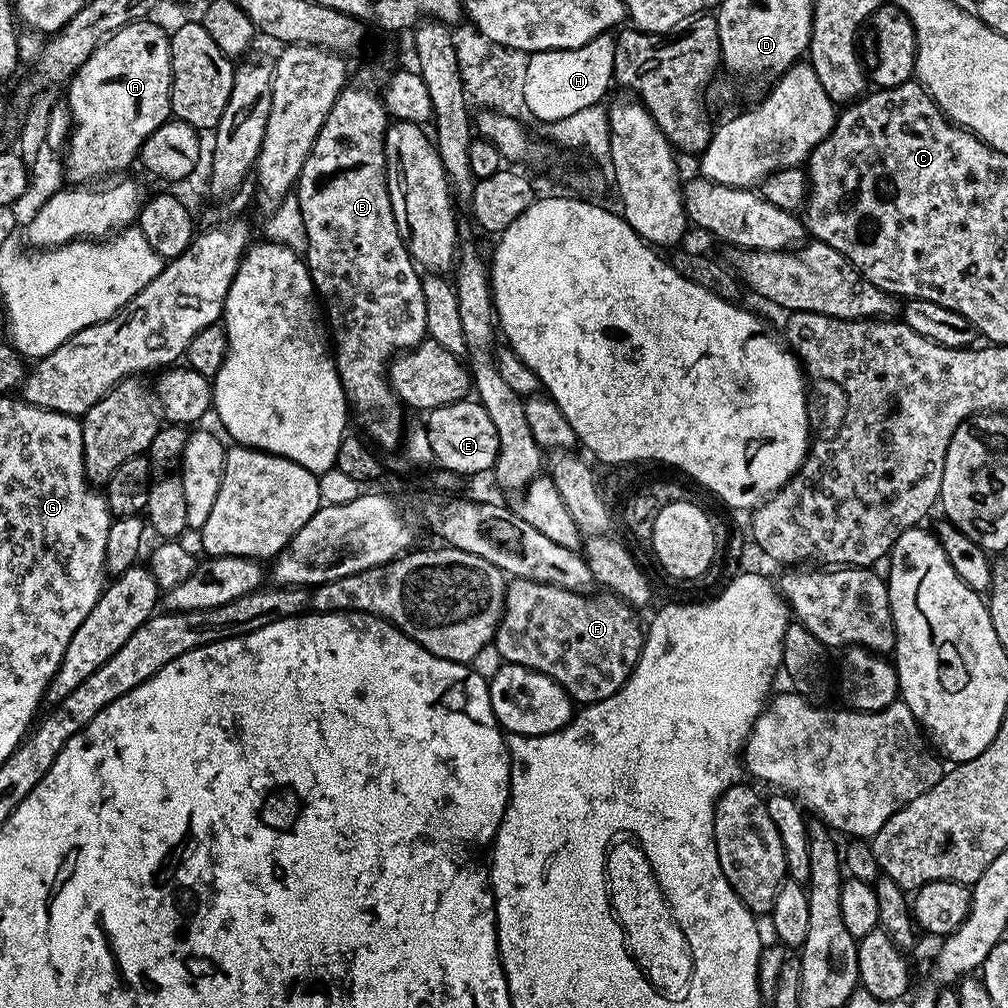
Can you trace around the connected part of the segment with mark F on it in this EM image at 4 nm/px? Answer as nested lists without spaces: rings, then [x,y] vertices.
[[[513,579],[506,590],[504,613],[496,631],[495,646],[504,664],[517,664],[554,678],[577,705],[602,702],[627,682],[644,647],[637,609],[611,594],[585,594],[546,582]]]

